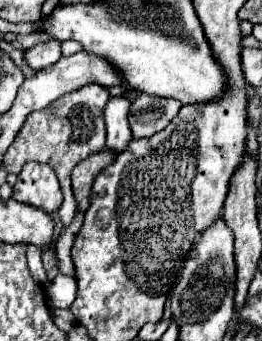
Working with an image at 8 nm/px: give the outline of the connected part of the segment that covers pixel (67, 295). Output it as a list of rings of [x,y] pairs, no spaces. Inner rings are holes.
[[[58,274],[50,282],[46,294],[48,294],[52,308],[70,308],[74,298],[76,298],[76,280],[72,276]]]

